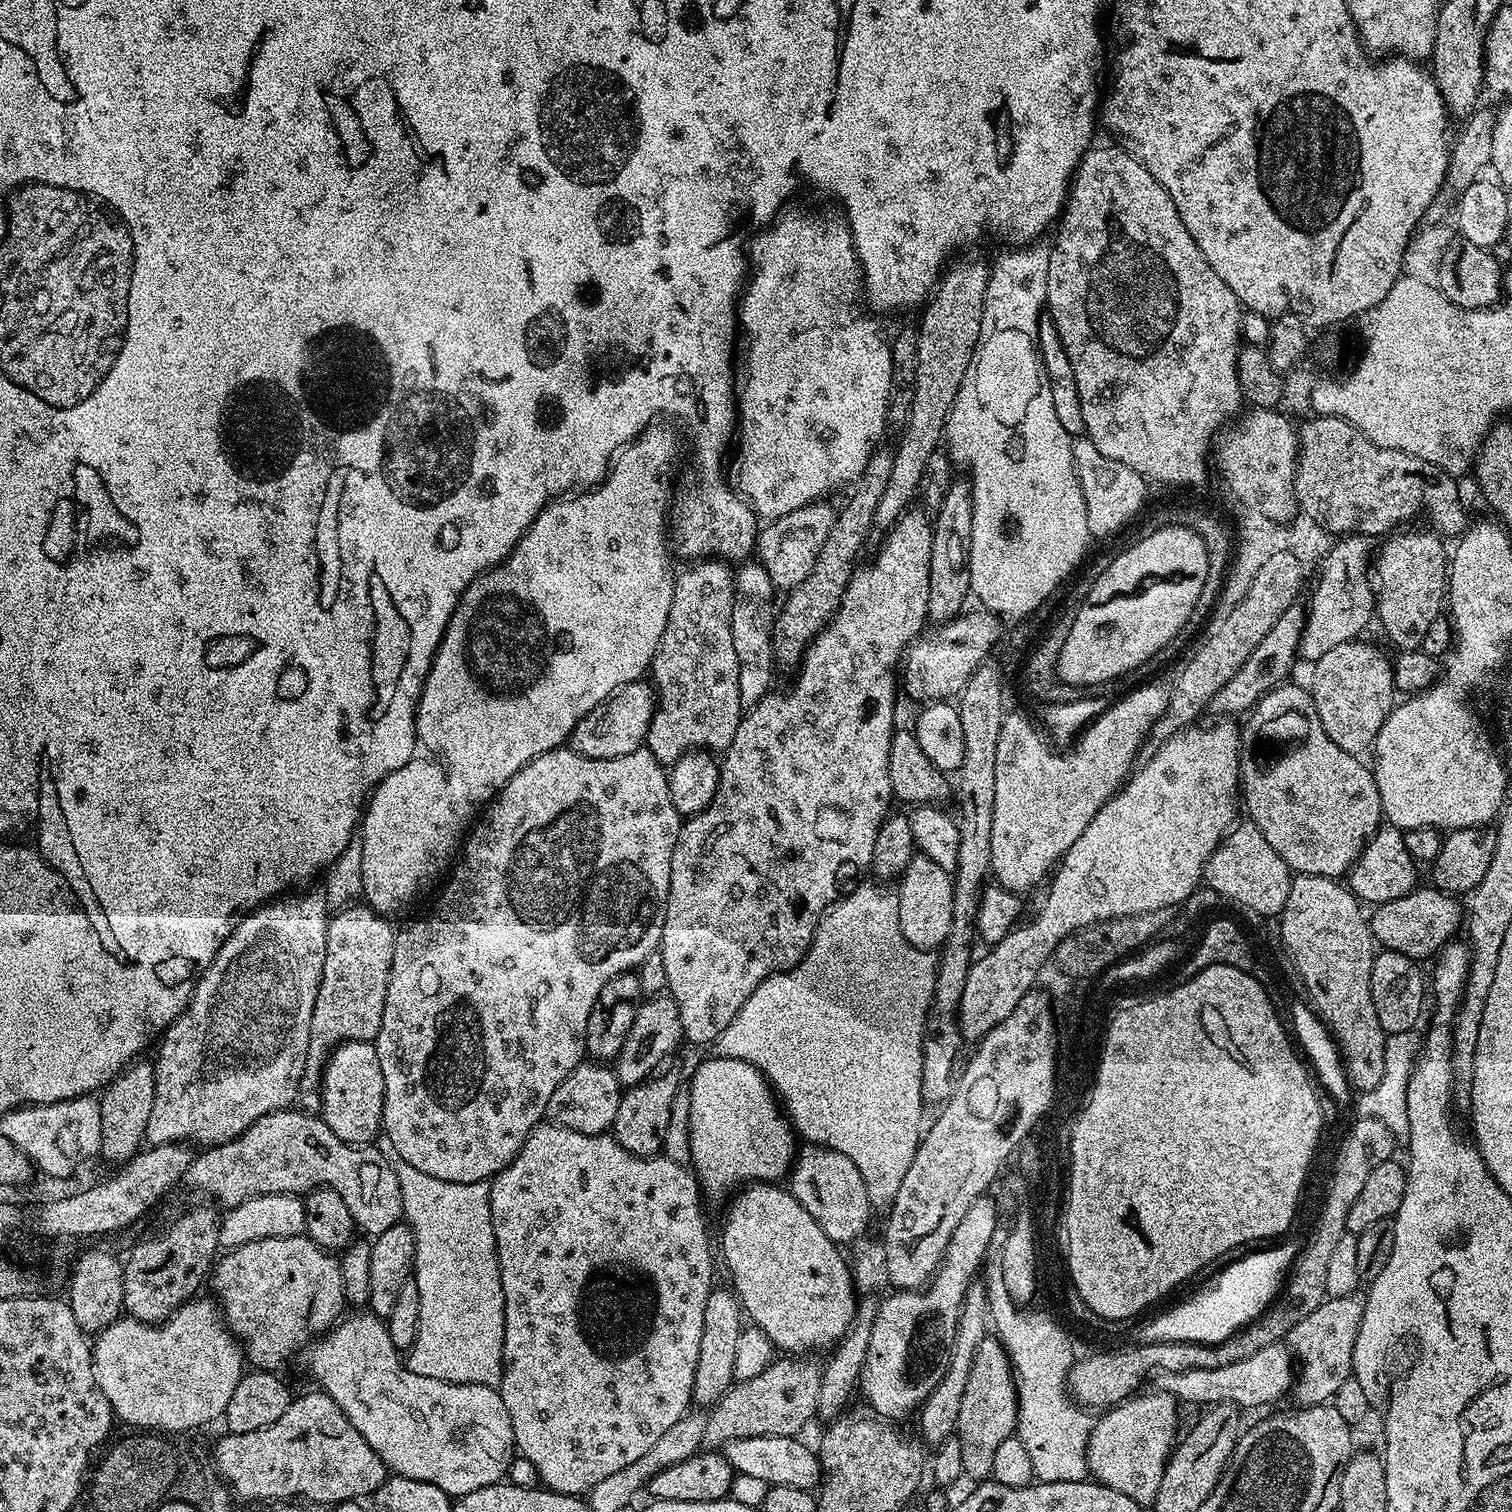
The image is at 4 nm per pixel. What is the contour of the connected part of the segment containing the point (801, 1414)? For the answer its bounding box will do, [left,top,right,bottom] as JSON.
[703,1358,821,1450]

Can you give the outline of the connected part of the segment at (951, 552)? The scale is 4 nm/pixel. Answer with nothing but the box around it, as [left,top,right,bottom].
[928,479,974,622]

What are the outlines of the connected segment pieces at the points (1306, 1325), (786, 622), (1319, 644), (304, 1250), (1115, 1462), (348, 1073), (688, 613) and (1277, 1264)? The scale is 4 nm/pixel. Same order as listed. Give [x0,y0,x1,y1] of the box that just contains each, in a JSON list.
[[1287,1295,1364,1408],[772,447,894,665],[1300,533,1376,662],[210,1234,346,1373],[1087,1390,1178,1506],[320,1040,384,1145],[646,558,746,766],[1136,1244,1297,1344]]

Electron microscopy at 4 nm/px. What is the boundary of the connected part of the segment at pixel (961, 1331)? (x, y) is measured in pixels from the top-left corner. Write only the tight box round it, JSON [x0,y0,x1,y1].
[918,1283,990,1446]

